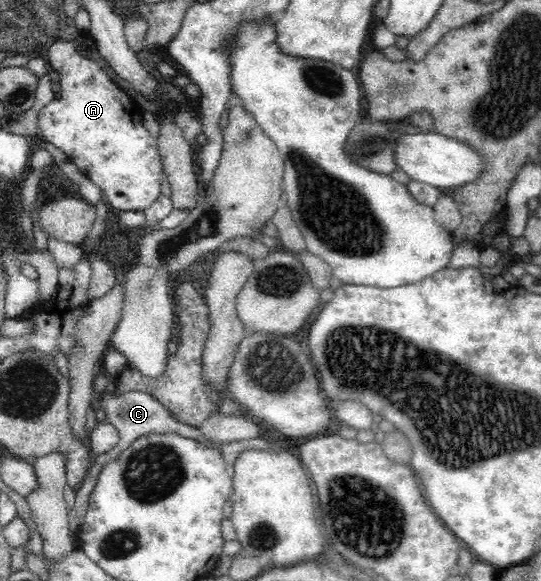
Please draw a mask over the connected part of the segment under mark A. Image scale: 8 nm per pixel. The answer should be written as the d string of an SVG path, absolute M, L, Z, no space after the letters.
M57 41L49 48L47 59L40 55L32 57L26 64L26 70L40 80L47 71L46 64L59 75L61 97L55 97L38 113L39 138L43 137L57 149L61 149L73 161L73 165L89 177L91 183L102 189L114 209L121 212L145 211L149 205L153 205L153 201L161 197L161 178L164 171L158 143L142 125L142 111L97 63L77 52L74 42Z

